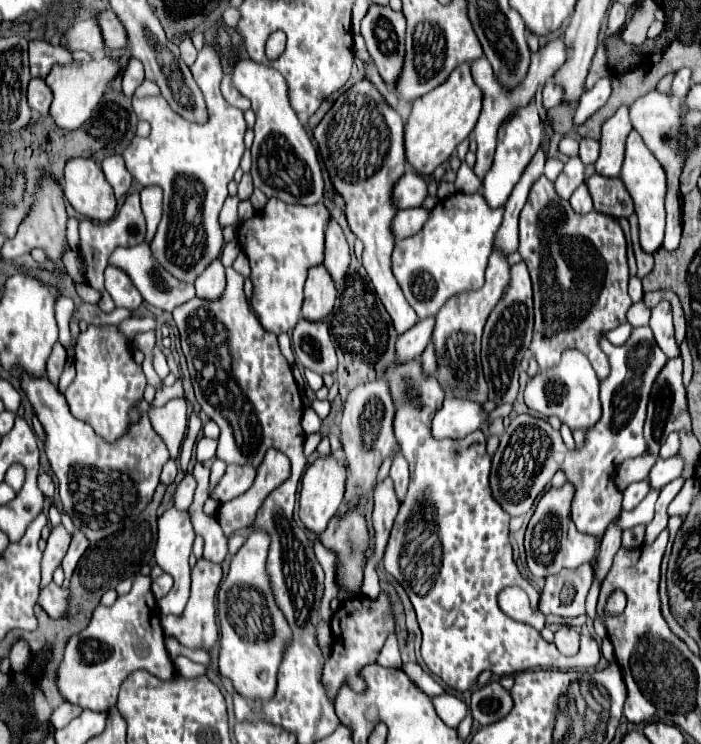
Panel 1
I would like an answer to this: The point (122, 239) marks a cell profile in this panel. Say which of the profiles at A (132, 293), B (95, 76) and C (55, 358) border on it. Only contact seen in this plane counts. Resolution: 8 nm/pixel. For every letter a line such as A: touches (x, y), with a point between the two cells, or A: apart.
A: touches (105, 287)
B: apart
C: apart

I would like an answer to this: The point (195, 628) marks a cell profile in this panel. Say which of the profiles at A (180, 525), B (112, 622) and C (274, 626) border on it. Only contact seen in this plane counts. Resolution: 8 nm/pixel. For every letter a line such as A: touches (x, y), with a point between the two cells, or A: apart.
A: touches (187, 601)
B: touches (161, 626)
C: touches (216, 609)

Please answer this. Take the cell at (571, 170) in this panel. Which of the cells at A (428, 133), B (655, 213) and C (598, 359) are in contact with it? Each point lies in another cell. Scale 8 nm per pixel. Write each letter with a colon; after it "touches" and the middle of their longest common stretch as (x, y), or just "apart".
A: apart
B: apart
C: touches (556, 193)

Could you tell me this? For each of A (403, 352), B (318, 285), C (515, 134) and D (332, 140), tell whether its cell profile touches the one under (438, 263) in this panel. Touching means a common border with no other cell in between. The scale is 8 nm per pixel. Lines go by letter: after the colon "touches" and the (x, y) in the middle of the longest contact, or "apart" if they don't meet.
A: touches (427, 318)
B: apart
C: touches (487, 203)
D: touches (399, 285)

